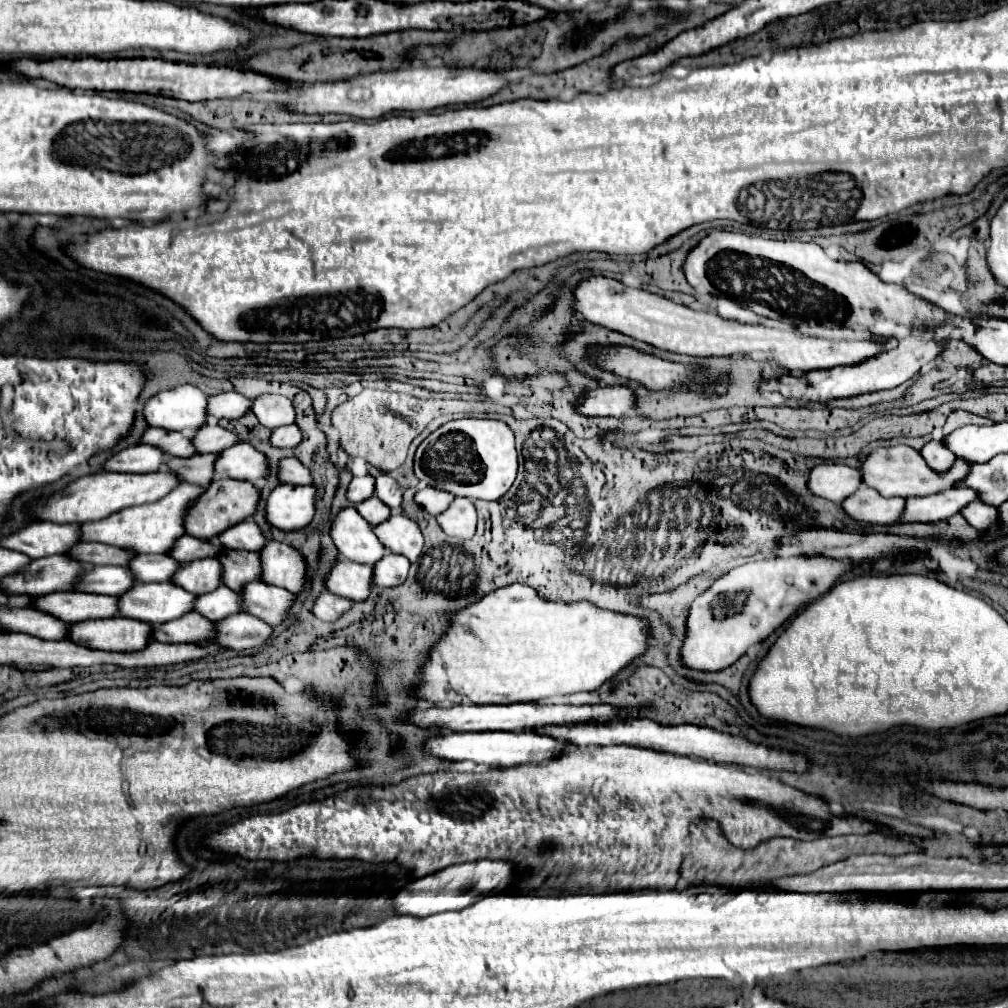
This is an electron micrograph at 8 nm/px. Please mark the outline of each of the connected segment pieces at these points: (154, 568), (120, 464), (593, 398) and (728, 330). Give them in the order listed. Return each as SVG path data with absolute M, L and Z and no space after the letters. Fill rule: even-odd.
M137 555L137 561L129 567L133 575L139 575L137 581L153 583L153 581L169 581L185 563L173 559L171 555Z
M137 445L113 455L105 463L105 469L117 473L149 473L161 469L163 465L167 465L167 455L159 447Z
M625 385L599 387L587 391L585 399L577 407L581 415L599 415L599 417L633 417L637 407L637 397Z
M591 277L583 283L579 283L575 291L575 309L583 319L607 327L611 331L619 331L623 335L629 335L637 341L649 343L657 349L671 351L671 353L681 353L681 355L691 355L691 357L731 357L731 355L745 355L745 357L761 357L769 353L769 361L775 361L777 367L791 371L791 373L805 373L811 369L831 369L837 365L855 365L867 357L873 357L881 351L881 343L873 343L871 339L863 341L827 341L825 338L802 336L797 332L797 327L793 323L778 321L781 329L765 327L765 325L747 325L747 323L737 323L737 321L727 321L717 315L693 311L681 303L675 303L671 299L665 299L661 295L653 295L649 291L641 289L631 289L615 279L605 279L605 277Z

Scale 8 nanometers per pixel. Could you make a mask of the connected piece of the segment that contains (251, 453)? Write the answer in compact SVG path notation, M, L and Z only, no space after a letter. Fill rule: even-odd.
M249 443L229 447L229 451L221 453L217 459L217 477L251 481L257 487L265 487L269 473L271 467L267 457Z

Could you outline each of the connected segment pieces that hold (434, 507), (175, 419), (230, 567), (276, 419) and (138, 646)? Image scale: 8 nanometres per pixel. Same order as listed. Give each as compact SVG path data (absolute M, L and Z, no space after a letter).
M425 487L415 493L415 501L431 515L439 515L439 513L447 511L447 507L453 503L453 499L455 499L453 493L443 491L443 489L435 489L435 487Z
M181 385L155 395L145 403L145 417L151 427L165 427L189 435L213 423L207 409L207 395L195 385Z
M225 551L219 559L223 563L223 585L241 593L247 583L261 579L261 553L257 551Z
M259 395L255 399L251 411L269 429L275 429L281 425L291 425L291 423L295 423L295 417L297 417L291 399L287 399L283 395Z
M97 619L85 623L73 623L69 639L77 645L101 649L101 651L141 651L153 637L153 625L137 619Z

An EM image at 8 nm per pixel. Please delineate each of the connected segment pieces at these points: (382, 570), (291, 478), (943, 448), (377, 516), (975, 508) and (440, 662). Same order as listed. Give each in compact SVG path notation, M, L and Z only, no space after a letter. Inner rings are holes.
M389 553L385 555L385 559L381 559L381 563L373 567L373 583L379 587L397 587L407 579L409 567L409 559L405 559L403 555Z
M289 457L281 461L281 473L279 473L283 483L293 483L293 485L313 485L313 475L311 471L297 459Z
M929 441L919 453L925 457L929 467L933 467L933 471L947 471L955 461L955 455L943 441Z
M377 497L367 499L365 503L359 503L355 507L363 519L367 519L371 525L379 525L391 517L391 509Z
M971 503L961 515L979 531L991 531L999 527L999 509L985 503Z
M513 583L485 595L473 607L465 607L451 615L451 629L435 645L431 661L425 665L423 683L417 689L417 695L437 707L451 707L463 703L527 703L545 697L595 691L635 659L643 657L649 649L649 639L651 625L645 617L599 609L591 601L553 601L539 595L539 591L529 585Z

